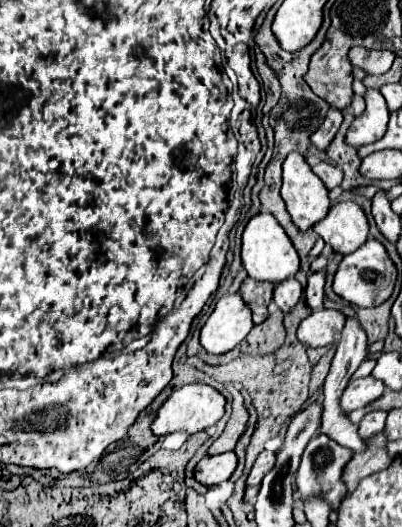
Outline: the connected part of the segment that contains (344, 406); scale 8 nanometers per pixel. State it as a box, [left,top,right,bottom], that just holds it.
[339,377,385,415]

